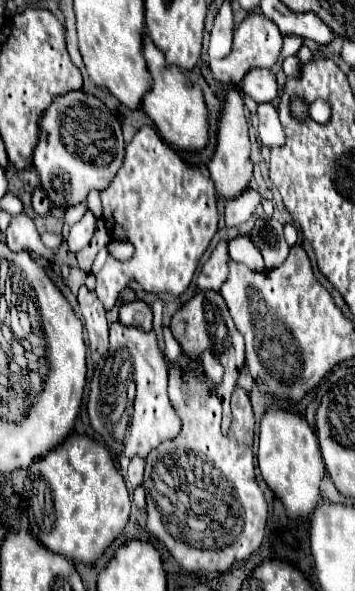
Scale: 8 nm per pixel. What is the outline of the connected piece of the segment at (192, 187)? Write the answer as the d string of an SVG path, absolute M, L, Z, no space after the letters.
M143 125L131 143L125 147L125 159L121 169L117 171L115 179L107 189L101 191L101 203L103 203L103 221L105 227L111 231L115 239L125 239L135 247L135 253L129 261L117 261L109 257L103 265L103 269L95 275L97 279L97 295L103 303L103 307L109 311L121 291L127 287L131 279L135 279L145 293L171 293L171 295L181 295L197 269L199 257L205 253L211 237L217 231L217 195L213 181L209 177L207 167L189 167L161 137L159 133Z

